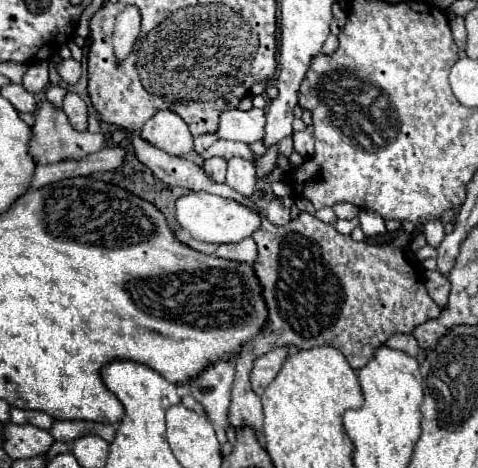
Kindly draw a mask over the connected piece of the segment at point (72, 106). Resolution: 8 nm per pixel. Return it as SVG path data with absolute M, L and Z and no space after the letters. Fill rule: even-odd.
M67 93L65 103L63 103L63 111L67 113L73 129L77 129L79 133L87 131L87 105L77 93Z

